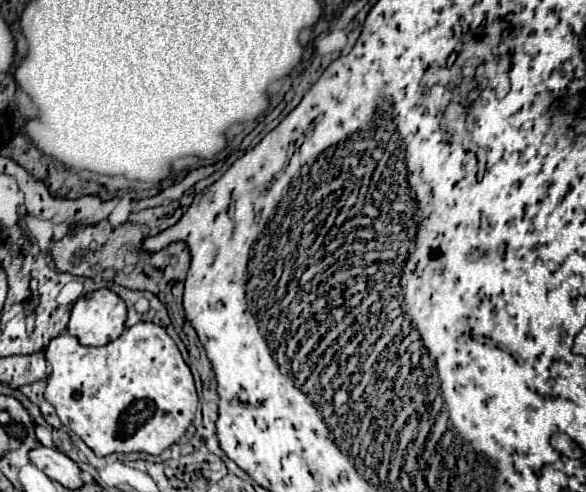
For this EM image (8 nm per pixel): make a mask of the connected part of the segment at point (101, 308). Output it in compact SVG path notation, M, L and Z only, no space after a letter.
M97 289L75 301L67 331L77 337L81 345L101 347L121 335L125 319L125 301L111 289Z

